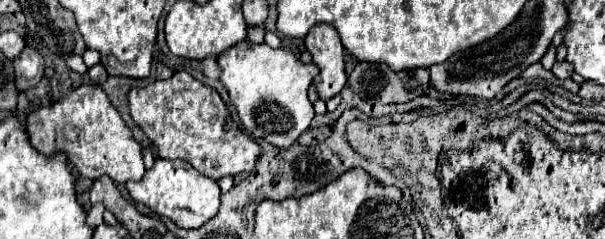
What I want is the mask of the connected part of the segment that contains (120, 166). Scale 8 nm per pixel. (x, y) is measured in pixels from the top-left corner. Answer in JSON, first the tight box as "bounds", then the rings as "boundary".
{"bounds":[27,84,145,184],"boundary":[[[81,84],[79,88],[75,88],[75,92],[59,98],[55,104],[37,108],[27,116],[27,130],[31,144],[39,152],[67,152],[69,164],[81,176],[87,176],[91,180],[109,174],[111,180],[125,184],[127,180],[141,180],[145,174],[141,146],[133,138],[131,130],[119,116],[117,108],[109,102],[109,96],[101,86]]]}

